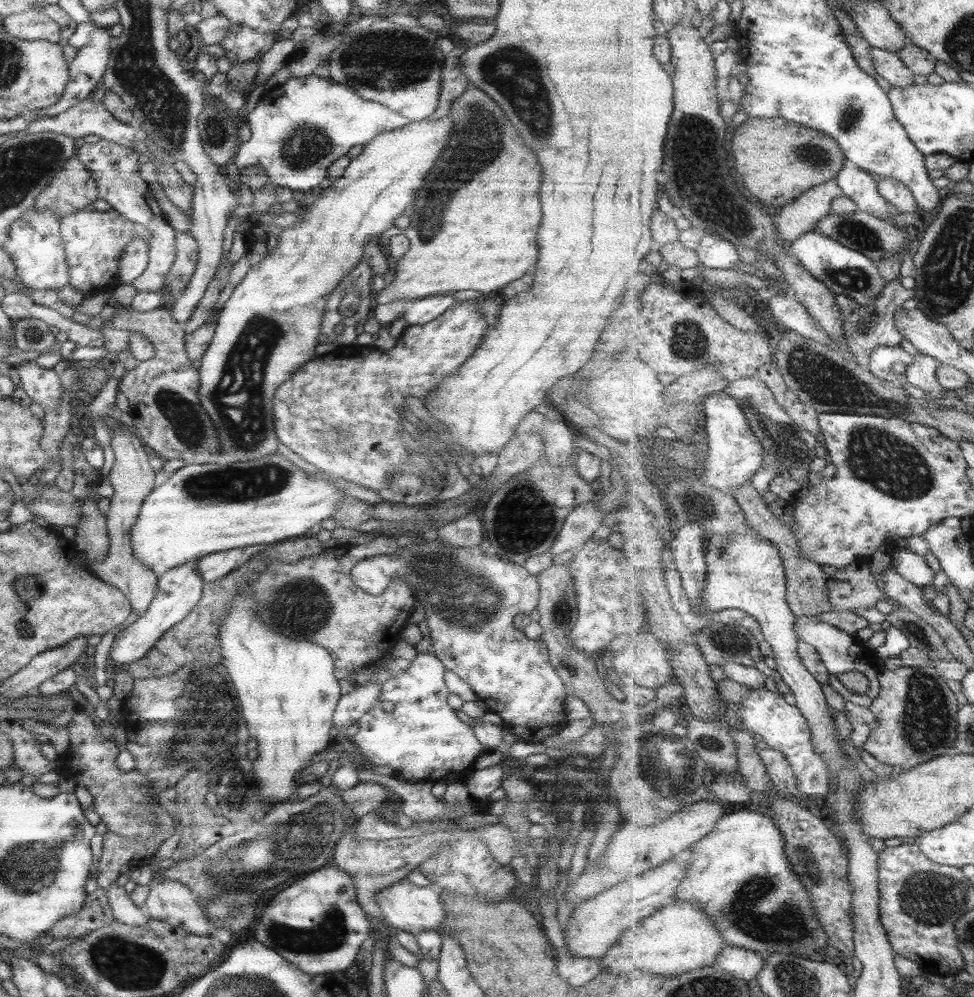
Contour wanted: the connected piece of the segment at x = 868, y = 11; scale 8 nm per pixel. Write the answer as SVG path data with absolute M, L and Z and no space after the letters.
M857 1L849 7L848 15L857 26L858 32L873 48L901 53L907 46L907 33L893 19L892 12L881 1Z

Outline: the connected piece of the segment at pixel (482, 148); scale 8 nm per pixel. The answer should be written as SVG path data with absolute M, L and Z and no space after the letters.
M471 84L467 85L465 90L451 103L451 108L449 108L448 112L449 118L453 122L453 134L449 136L449 142L445 144L445 150L441 150L437 162L433 164L433 170L429 170L429 174L425 174L425 178L423 178L423 182L419 190L415 192L409 206L413 213L409 215L408 227L402 231L402 234L409 241L408 251L399 260L391 260L390 269L395 277L389 285L384 286L379 292L373 294L373 306L393 300L405 300L407 305L426 296L452 294L457 290L475 290L475 292L482 292L483 295L495 294L499 288L512 280L517 280L522 274L527 273L530 268L536 265L538 248L535 242L535 232L537 232L539 216L541 216L539 198L537 198L537 190L539 190L539 182L541 182L541 170L539 170L537 160L523 146L521 138L517 138L517 130L513 130L513 126L509 126L509 122L503 118L501 108L477 87Z

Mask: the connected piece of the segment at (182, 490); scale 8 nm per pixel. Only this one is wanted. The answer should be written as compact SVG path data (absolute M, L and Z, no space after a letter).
M272 454L255 460L225 464L184 465L175 470L163 484L155 486L143 500L137 521L129 528L133 556L156 576L184 562L205 555L251 545L270 546L273 543L309 535L313 525L331 518L335 503L345 494L329 478L311 476L299 470L280 455Z

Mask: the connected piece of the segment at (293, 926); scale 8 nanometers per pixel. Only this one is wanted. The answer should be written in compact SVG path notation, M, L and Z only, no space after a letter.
M335 866L318 868L297 880L289 888L281 890L267 904L261 914L261 920L255 926L255 940L259 944L274 950L286 962L295 965L297 970L309 975L345 972L355 961L361 943L369 936L369 919L356 901L355 887L351 877Z

